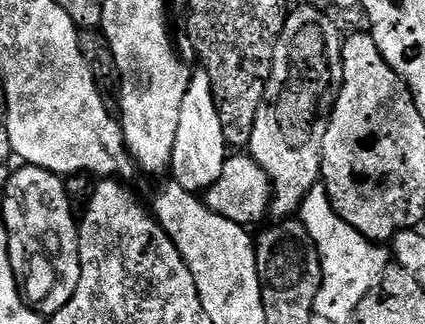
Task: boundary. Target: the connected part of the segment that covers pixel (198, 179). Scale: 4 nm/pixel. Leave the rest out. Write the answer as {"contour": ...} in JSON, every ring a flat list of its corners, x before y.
{"contour":[[204,69,190,74,187,97,183,97,183,109,179,115,179,133,173,150,172,182,185,191,204,193,223,173,227,158,227,144,223,137,223,125,219,125,219,109,215,105,211,77]]}

